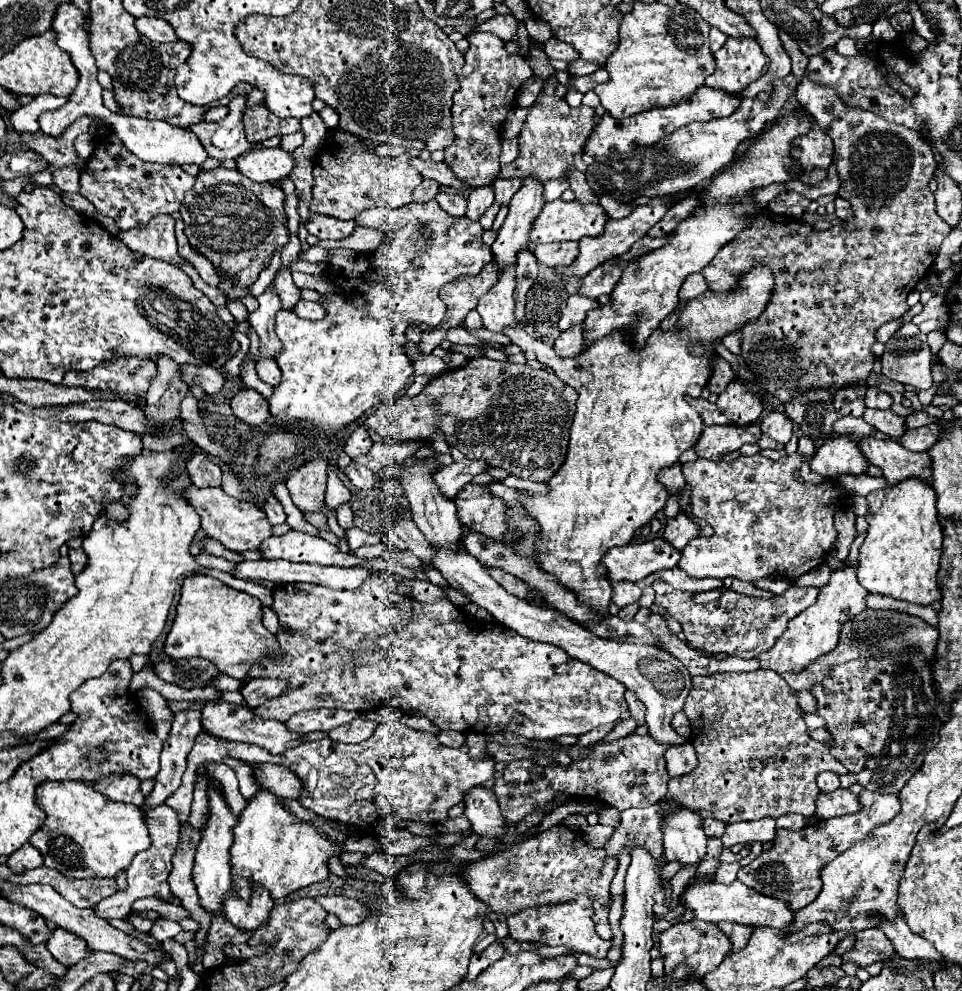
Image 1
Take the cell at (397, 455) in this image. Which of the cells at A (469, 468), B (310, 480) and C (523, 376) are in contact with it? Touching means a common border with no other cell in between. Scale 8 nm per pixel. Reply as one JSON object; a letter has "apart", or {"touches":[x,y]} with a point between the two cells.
{"A":"apart","B":"apart","C":{"touches":[403,441]}}

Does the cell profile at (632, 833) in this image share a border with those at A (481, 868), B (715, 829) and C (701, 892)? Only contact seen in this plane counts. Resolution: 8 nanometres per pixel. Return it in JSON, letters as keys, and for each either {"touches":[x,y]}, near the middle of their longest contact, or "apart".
{"A":{"touches":[607,853]},"B":"apart","C":"apart"}

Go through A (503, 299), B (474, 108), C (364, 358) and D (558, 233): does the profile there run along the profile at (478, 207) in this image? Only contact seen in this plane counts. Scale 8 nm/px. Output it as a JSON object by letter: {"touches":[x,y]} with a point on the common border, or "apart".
{"A":"apart","B":{"touches":[480,186]},"C":{"touches":[471,219]},"D":"apart"}

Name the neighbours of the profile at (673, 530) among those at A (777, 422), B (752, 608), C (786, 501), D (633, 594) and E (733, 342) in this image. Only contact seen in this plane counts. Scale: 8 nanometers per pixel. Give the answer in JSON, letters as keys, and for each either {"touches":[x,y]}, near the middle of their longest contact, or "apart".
{"A":"apart","B":"apart","C":{"touches":[690,540]},"D":"apart","E":"apart"}

